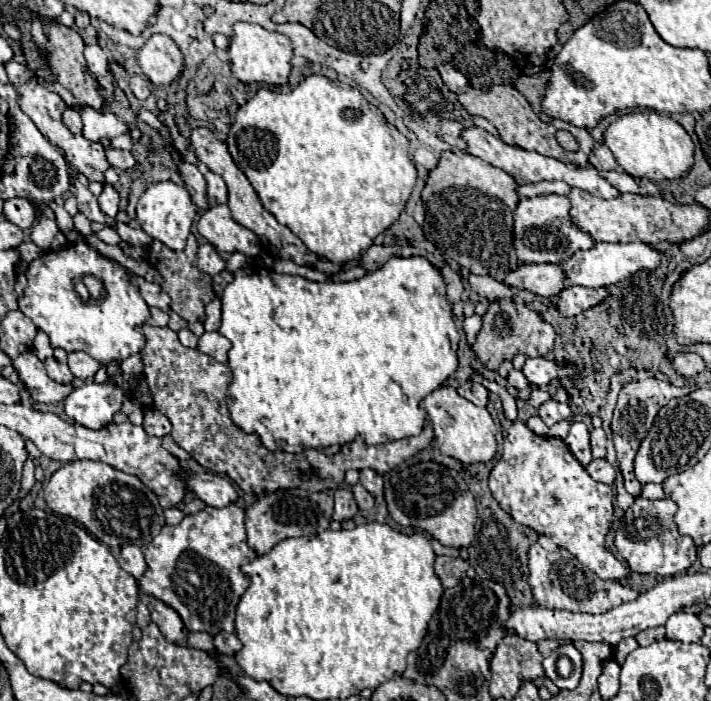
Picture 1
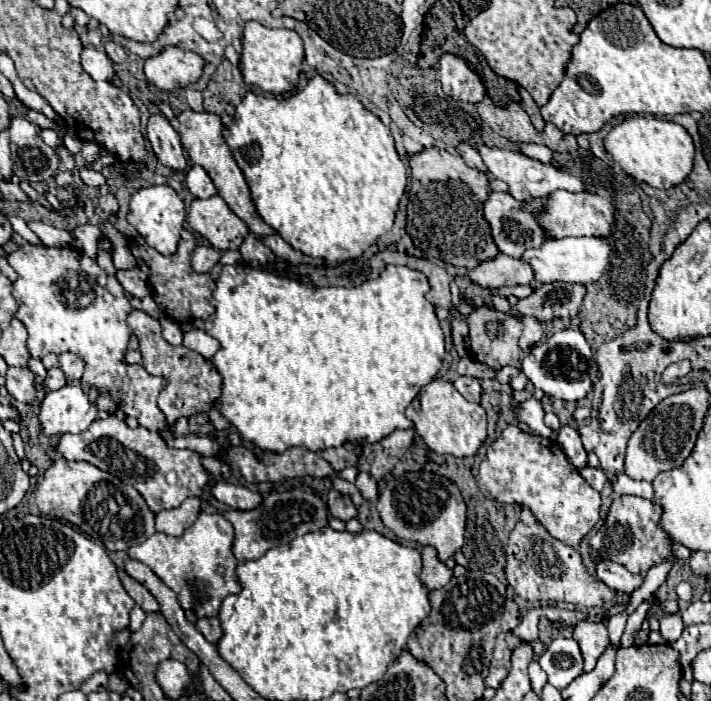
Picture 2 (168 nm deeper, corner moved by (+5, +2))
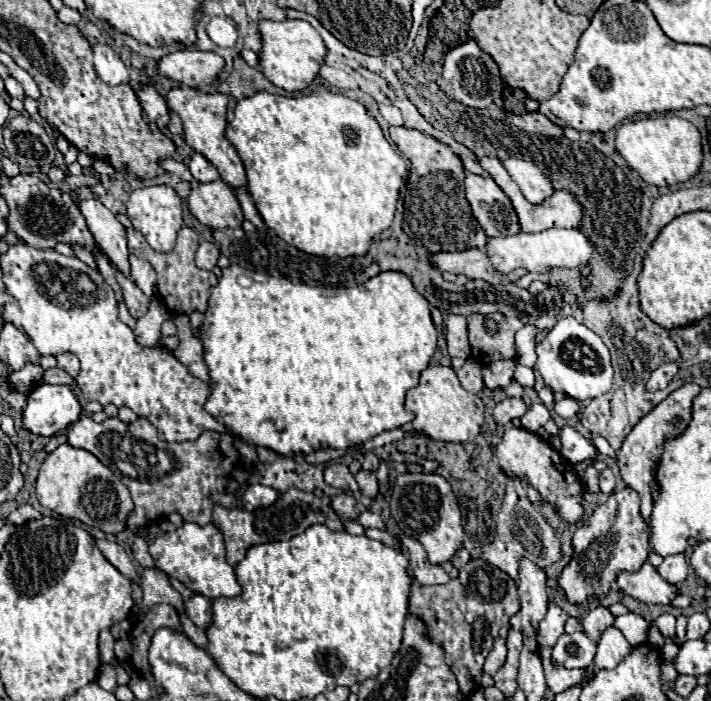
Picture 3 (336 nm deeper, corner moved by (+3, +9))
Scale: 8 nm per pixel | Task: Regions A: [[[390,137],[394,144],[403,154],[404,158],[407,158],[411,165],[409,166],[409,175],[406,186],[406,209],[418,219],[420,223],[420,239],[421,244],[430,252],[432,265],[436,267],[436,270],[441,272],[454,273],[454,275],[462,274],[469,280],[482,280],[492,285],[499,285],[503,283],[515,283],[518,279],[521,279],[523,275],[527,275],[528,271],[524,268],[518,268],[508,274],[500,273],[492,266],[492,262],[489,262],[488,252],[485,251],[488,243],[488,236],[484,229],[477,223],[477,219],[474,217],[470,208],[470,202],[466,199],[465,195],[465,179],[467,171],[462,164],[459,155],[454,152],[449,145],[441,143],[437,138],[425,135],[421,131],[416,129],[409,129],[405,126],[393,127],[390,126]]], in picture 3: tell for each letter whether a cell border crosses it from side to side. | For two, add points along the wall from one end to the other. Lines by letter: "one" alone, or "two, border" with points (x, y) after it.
A: two, border (484, 250), (470, 247), (457, 251), (438, 250), (430, 255)

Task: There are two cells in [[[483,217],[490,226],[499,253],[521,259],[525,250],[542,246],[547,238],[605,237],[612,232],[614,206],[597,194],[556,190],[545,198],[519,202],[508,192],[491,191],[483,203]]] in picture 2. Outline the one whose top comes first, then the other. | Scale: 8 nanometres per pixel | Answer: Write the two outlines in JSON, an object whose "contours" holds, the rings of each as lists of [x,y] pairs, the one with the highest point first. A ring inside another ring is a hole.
{"contours":[[[[560,189],[545,197],[545,203],[535,213],[535,222],[547,238],[605,237],[612,232],[614,206],[607,198],[588,191],[573,193]]],[[[491,191],[490,194],[487,194],[483,203],[483,217],[490,226],[492,239],[494,239],[495,246],[498,247],[499,253],[520,260],[525,250],[542,246],[547,237],[543,234],[538,222],[535,222],[535,213],[544,203],[545,198],[537,198],[529,203],[519,202],[507,191]]]]}

